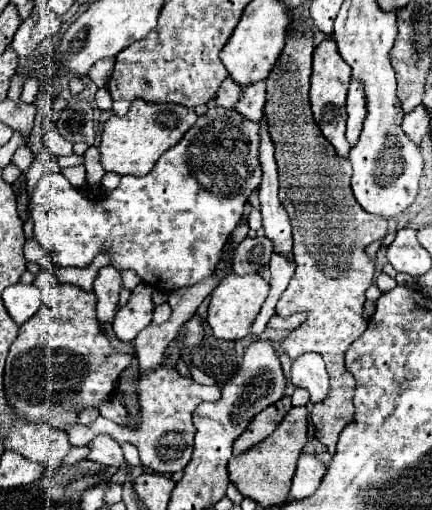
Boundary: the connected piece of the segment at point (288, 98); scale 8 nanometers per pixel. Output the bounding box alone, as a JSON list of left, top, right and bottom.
[265,20,387,454]

